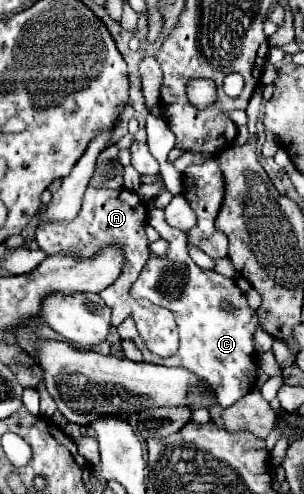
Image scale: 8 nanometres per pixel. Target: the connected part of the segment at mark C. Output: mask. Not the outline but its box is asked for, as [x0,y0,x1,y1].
[117,208,257,408]

